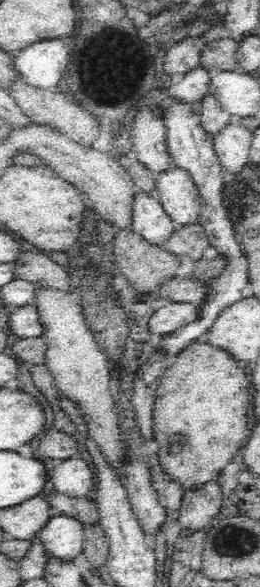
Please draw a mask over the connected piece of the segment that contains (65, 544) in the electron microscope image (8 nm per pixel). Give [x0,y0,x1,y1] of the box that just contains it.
[36,515,85,562]

